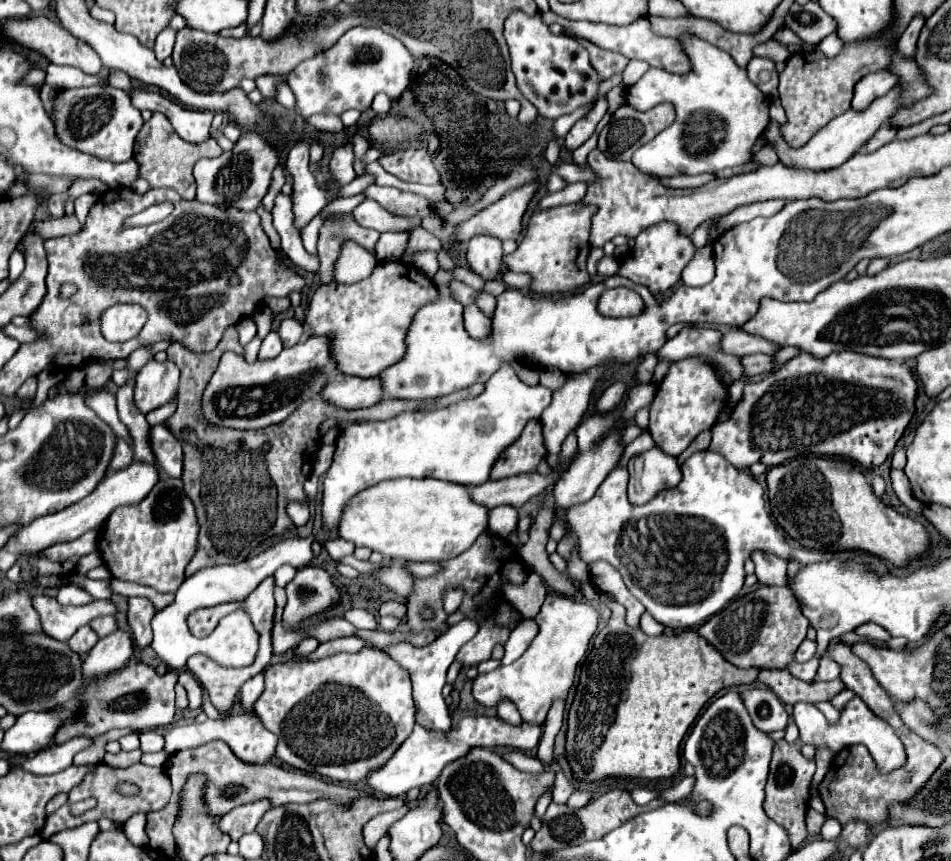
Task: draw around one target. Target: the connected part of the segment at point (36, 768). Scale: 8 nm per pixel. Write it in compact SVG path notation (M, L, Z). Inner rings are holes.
M73 738L73 740L67 740L63 744L55 744L47 750L41 750L37 752L33 758L11 758L7 756L9 764L21 764L27 772L33 772L33 774L53 774L53 772L59 772L59 770L65 770L73 764L73 756L91 746L91 738Z

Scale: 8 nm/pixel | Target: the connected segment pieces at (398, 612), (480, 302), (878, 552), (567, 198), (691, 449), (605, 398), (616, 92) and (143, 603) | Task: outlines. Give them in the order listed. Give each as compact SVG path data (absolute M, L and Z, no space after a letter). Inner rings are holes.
M383 602L379 608L379 616L395 616L395 618L403 618L407 612L407 608L401 602Z
M481 294L479 298L477 298L477 306L479 306L479 310L485 314L485 316L489 316L489 318L493 318L493 308L495 308L495 304L497 304L497 300L491 296L491 294Z
M795 458L767 470L769 502L777 524L809 550L861 550L891 564L907 562L929 546L927 530L913 518L885 506L865 478L865 470L843 458Z
M577 182L577 184L569 184L565 190L561 192L553 192L549 196L545 196L541 200L541 208L551 208L551 206L559 206L559 204L571 204L571 202L581 202L583 196L587 192L587 184Z
M709 430L701 432L701 434L687 446L687 450L681 452L683 458L689 458L691 454L695 454L695 452L699 452L699 450L707 450L707 448L709 448L709 442L711 442L711 432L709 432Z
M615 382L613 386L609 386L597 402L597 412L607 414L607 412L615 410L623 402L625 392L627 392L627 386L623 386L623 382Z
M616 86L606 94L608 100L607 113L612 115L619 107L625 104L626 100L623 93L625 93L625 87Z
M129 598L129 626L139 648L151 644L151 620L155 614L157 610L149 598Z

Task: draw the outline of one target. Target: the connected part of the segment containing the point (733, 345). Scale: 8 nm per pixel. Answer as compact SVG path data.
M733 328L731 332L727 332L721 340L721 348L729 354L737 354L737 356L747 356L747 354L777 354L781 348L777 348L775 344L769 344L769 340L761 340L761 336L753 336L749 332L743 332L739 328Z

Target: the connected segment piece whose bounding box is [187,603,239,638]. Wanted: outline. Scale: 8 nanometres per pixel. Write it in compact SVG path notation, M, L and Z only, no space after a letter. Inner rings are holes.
M225 603L219 604L219 606L211 606L215 610L209 610L209 608L199 608L195 612L191 612L187 616L187 626L191 630L191 634L196 637L209 636L213 632L213 628L217 626L217 622L224 616L227 616L229 612L233 612L239 608L238 603Z

